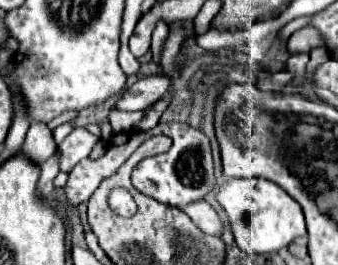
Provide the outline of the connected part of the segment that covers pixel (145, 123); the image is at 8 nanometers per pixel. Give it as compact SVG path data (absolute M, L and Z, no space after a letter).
M165 99L157 101L153 107L149 107L149 109L145 111L145 117L143 117L135 127L137 127L137 129L141 129L141 131L149 131L149 129L153 129L153 127L159 123L161 113L165 111L165 105L167 105L167 101L165 101Z

